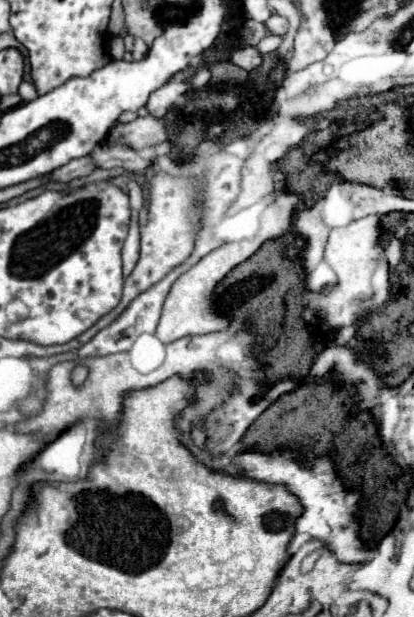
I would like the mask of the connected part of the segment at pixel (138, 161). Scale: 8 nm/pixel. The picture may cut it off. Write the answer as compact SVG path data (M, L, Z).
M103 143L99 147L95 147L95 151L91 151L91 155L95 155L95 159L99 159L99 167L103 167L103 169L123 167L139 177L145 203L143 203L143 209L139 211L137 221L139 221L139 225L147 223L147 181L145 181L145 175L147 175L147 169L151 165L151 159L145 159L139 151L131 149L129 145L111 147L111 151L107 151L107 147L103 147Z

